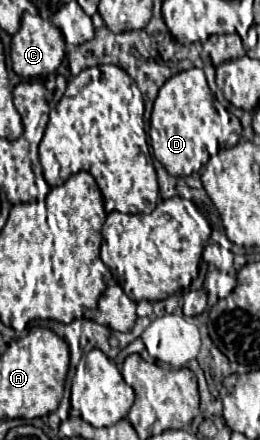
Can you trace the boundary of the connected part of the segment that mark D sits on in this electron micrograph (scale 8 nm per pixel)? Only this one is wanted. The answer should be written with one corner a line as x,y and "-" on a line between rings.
201,68
183,70
161,86
151,112
149,136
155,158
169,174
189,176
199,172
213,152
217,153
222,146
231,148
239,142
242,132
239,119
216,100

